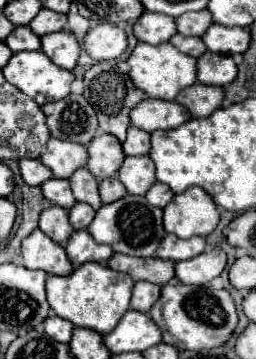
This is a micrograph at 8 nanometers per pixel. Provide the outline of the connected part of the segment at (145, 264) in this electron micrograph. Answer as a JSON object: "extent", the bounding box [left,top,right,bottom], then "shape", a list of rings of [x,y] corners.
{"extent":[107,255,175,285],"shape":[[[113,255],[107,263],[115,271],[129,273],[133,281],[149,281],[155,285],[167,285],[175,279],[175,261],[151,257],[149,261],[131,255]]]}

